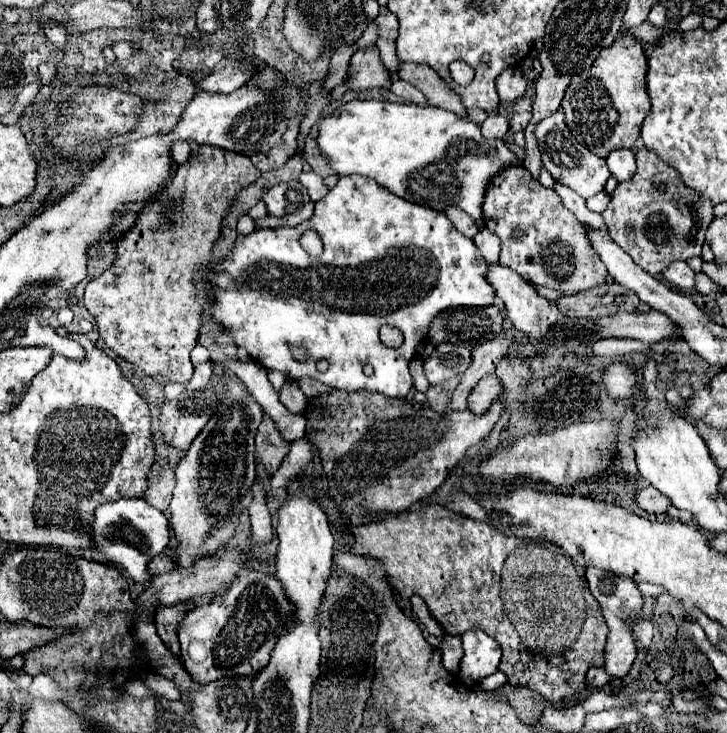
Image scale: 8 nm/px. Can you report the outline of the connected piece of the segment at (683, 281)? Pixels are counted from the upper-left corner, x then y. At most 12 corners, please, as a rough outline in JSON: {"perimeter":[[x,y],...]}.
{"perimeter":[[673,262],[665,282],[693,290],[695,272],[687,262]]}

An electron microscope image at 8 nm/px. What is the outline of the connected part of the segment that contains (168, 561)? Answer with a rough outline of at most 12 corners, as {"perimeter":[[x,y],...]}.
{"perimeter":[[165,552],[149,562],[153,576],[177,570],[177,562]]}

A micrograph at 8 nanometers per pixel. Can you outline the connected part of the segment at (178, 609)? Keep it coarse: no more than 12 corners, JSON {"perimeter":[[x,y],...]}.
{"perimeter":[[159,604],[153,622],[159,638],[175,656],[181,654],[179,622],[193,604]]}

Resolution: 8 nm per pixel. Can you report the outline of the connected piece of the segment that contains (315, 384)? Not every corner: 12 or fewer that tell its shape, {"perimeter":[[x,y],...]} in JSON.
{"perimeter":[[299,380],[299,388],[307,398],[331,394],[333,388],[311,380]]}

